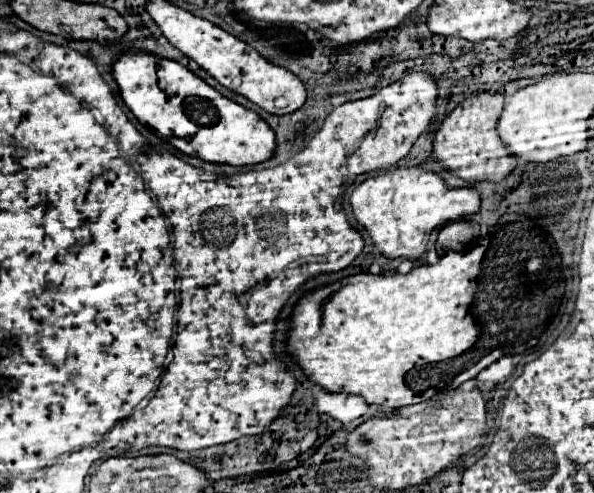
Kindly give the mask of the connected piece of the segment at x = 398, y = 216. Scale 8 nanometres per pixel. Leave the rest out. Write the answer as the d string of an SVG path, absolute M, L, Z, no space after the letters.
M396 167L360 183L350 195L350 205L356 221L368 231L384 257L418 259L434 229L478 213L480 195L470 187L449 190L436 173L422 171L422 167Z

